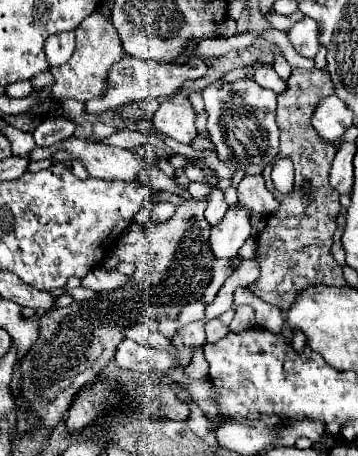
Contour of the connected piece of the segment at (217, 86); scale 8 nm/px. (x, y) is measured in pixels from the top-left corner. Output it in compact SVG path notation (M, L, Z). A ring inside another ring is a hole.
M242 79L236 83L214 81L204 91L204 103L208 111L206 129L216 145L218 159L248 175L262 173L262 169L278 153L278 127L276 127L276 93L260 87L254 79Z

